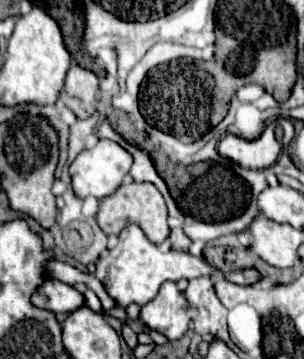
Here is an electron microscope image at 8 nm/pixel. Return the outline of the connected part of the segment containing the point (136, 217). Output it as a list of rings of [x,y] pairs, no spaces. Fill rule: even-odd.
[[[129,178],[121,184],[121,188],[117,188],[117,192],[113,196],[107,196],[105,200],[99,202],[95,220],[107,236],[111,236],[111,234],[119,236],[119,232],[125,228],[125,224],[137,224],[153,244],[161,244],[169,236],[167,208],[165,208],[165,200],[159,194],[159,190],[153,184],[133,182]]]

